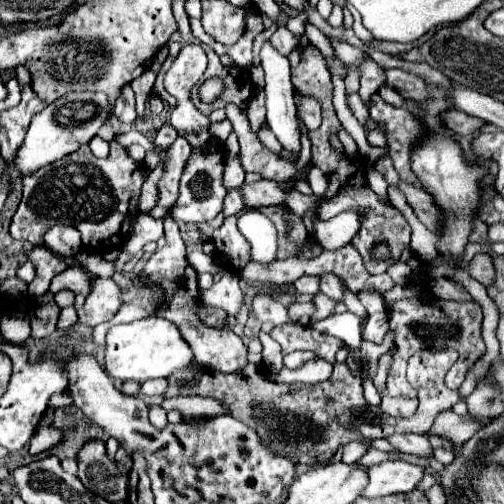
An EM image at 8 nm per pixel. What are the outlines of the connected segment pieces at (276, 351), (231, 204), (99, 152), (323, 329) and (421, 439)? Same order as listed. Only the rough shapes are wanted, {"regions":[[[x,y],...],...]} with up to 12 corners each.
{"regions":[[[260,332],[263,363],[269,371],[283,367],[280,345],[268,333]],[[241,187],[229,189],[223,215],[235,215],[245,209]],[[99,137],[90,141],[95,157],[107,157],[109,143]],[[349,311],[317,321],[319,333],[339,337],[357,351],[361,319]],[[393,433],[385,439],[401,453],[431,455],[425,435]]]}

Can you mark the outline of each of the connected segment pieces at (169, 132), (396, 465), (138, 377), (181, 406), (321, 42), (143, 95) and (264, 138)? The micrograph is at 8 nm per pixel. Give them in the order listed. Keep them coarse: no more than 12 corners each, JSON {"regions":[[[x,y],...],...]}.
{"regions":[[[165,123],[155,137],[157,147],[167,149],[177,131]],[[407,461],[369,467],[369,499],[413,491],[425,467]],[[163,317],[107,333],[111,377],[147,381],[193,363],[177,325]],[[205,397],[165,399],[165,411],[183,417],[227,415],[227,407]],[[306,22],[310,43],[325,57],[334,57],[329,40],[317,27]],[[145,71],[131,87],[141,115],[151,97],[155,73]],[[261,127],[257,137],[273,153],[281,151],[269,127]]]}

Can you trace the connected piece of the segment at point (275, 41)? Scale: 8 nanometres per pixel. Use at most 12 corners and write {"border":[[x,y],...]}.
{"border":[[285,25],[271,35],[271,45],[289,55],[299,47],[299,37],[291,35]]}

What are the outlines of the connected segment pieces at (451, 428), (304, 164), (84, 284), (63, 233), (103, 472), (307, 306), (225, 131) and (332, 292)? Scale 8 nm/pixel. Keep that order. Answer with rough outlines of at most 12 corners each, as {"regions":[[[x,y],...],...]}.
{"regions":[[[445,411],[429,433],[461,445],[485,425]],[[297,116],[301,131],[301,153],[295,164],[305,172],[311,160],[311,142],[308,130]],[[73,265],[51,281],[51,291],[75,293],[81,309],[93,277],[85,267]],[[67,225],[45,233],[45,245],[57,255],[81,249],[81,235]],[[101,441],[77,455],[81,483],[111,503],[127,497]],[[311,301],[309,303],[289,305],[289,319],[297,323],[301,317],[315,311]],[[228,119],[210,125],[211,136],[220,145],[232,130]],[[321,275],[321,293],[341,301],[343,289],[337,275]]]}

